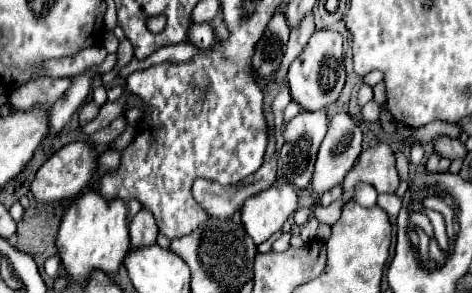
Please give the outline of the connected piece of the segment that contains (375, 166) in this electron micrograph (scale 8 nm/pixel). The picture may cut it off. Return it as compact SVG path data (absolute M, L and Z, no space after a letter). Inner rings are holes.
M377 143L377 147L365 149L355 167L347 173L343 187L349 199L353 199L357 181L367 181L377 189L377 193L395 193L399 187L399 175L395 167L395 153L387 143Z

